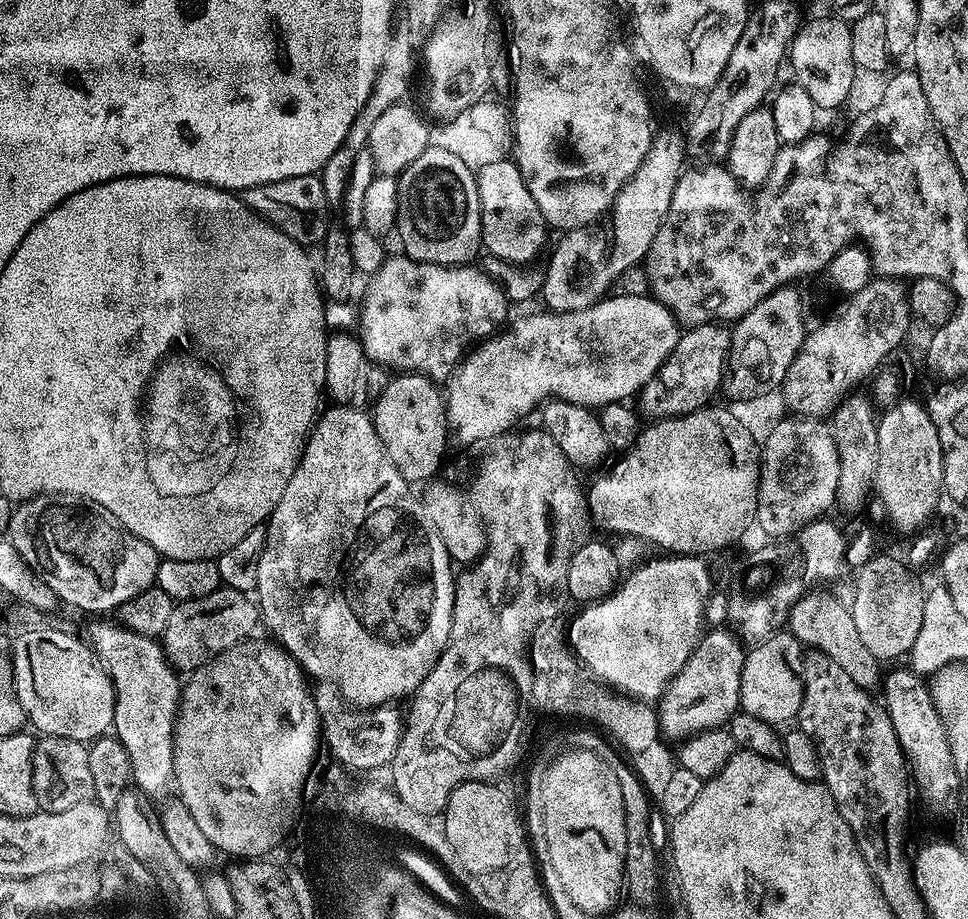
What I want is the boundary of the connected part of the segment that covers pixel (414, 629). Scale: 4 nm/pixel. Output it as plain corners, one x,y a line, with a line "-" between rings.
328,406
319,413
318,419
304,443
304,453
294,470
294,478
286,482
286,491
282,493
282,502
274,506
272,516
267,520
266,546
262,550
262,558
258,562
258,586
254,593
258,601
258,612
262,624
273,632
281,648
296,659
296,663
304,669
313,681
330,681
340,694
340,699
357,710
383,708
391,705
392,700
411,697
416,687
430,674
430,670
438,662
446,642
450,638
452,611
456,597
456,581
454,579
454,561
449,556
442,538
438,538
438,530
426,518
423,503
412,492
407,480
398,474
394,462
386,454
378,434
372,425
372,417
367,411
355,406

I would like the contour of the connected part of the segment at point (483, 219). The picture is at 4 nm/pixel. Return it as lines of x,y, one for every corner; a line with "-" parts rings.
511,159
493,162
482,166
476,172
476,185
478,186
478,198
480,199
480,242
483,251
489,256
496,256
499,261
520,266
526,260
532,259
540,250
544,242
546,225
544,215
538,210
538,202
526,190
526,182
518,170
518,166

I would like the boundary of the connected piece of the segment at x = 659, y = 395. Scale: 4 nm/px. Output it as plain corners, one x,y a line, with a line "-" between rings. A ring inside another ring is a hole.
716,322
681,331
673,352
638,393
641,410
652,416
648,418
669,420
671,416
685,416
705,407
711,401
708,399
721,391
729,339
729,329

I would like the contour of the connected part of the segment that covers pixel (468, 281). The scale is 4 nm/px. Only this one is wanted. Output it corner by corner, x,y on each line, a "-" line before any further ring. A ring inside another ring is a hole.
403,254
389,255
380,268
367,277
364,301
358,304
358,339
365,357
396,374
419,374
436,382
447,381
466,350
481,338
492,336
509,319
510,300
503,287
483,267
472,267
468,264
427,264

